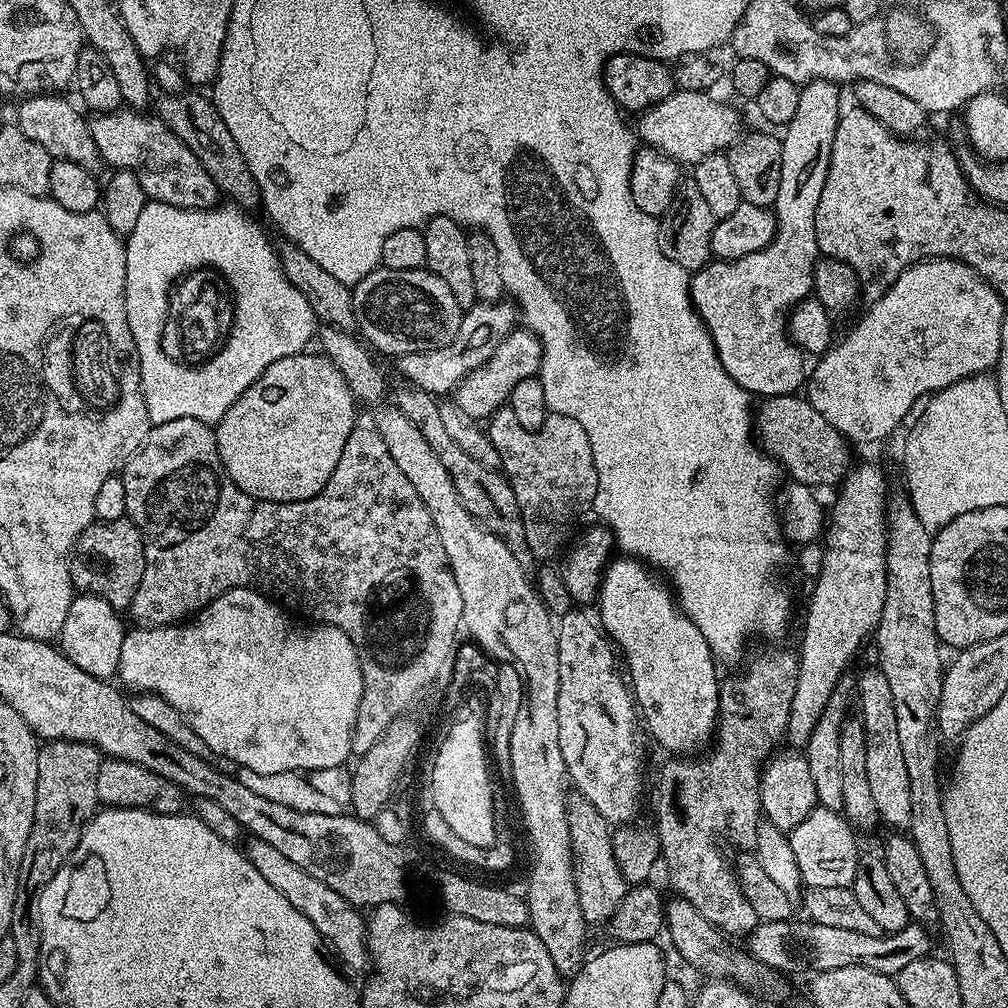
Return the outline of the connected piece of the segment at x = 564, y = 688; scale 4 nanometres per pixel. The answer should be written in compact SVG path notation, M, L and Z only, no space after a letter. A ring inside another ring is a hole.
M571 610L565 616L559 617L558 623L555 625L556 641L558 642L558 746L562 746L562 758L568 771L571 787L575 791L577 788L580 791L579 795L588 804L594 806L594 810L598 810L598 814L602 814L602 818L606 818L609 825L628 826L631 825L628 823L639 814L640 799L644 796L644 776L640 771L644 768L644 740L646 741L646 736L642 731L642 720L638 715L636 701L629 685L626 683L625 677L622 675L621 669L618 667L617 653L610 643L609 637L598 627L597 621L593 617L592 621L584 612L587 611Z

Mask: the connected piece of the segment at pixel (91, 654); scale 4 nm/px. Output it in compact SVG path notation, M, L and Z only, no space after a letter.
M87 594L73 595L70 610L66 610L66 622L58 637L58 647L78 670L86 670L99 680L111 681L119 673L122 658L122 642L126 625L120 621L121 613L97 596Z

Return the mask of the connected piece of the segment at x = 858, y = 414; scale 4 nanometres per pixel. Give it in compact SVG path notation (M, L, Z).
M933 258L911 264L883 296L867 307L868 313L841 340L839 337L813 368L811 365L806 380L806 399L853 445L886 439L907 418L916 400L923 401L952 383L987 373L1000 360L1005 301L961 260Z

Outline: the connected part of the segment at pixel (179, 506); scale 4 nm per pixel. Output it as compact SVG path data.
M176 416L174 422L162 422L149 427L144 445L136 451L122 469L124 485L126 486L126 516L138 526L144 543L144 573L142 582L132 599L130 615L141 628L165 628L167 624L178 624L196 615L200 609L207 606L214 598L235 588L255 588L257 592L276 601L289 613L299 614L312 622L332 624L341 628L354 642L356 653L364 675L362 702L358 706L358 716L352 731L352 750L359 754L370 750L378 738L390 726L390 722L399 720L405 715L408 703L419 694L423 688L428 688L440 676L440 671L449 663L454 649L457 647L456 631L461 631L464 615L462 614L462 593L458 590L458 582L454 582L454 574L450 570L450 562L446 558L446 550L442 550L442 542L438 538L438 530L434 530L434 522L426 506L422 506L422 498L410 486L406 474L398 470L394 458L390 458L390 450L386 450L386 442L382 442L371 427L358 426L346 438L346 450L342 450L342 458L338 458L338 466L334 466L334 474L330 474L330 482L314 498L299 500L289 504L279 504L269 500L256 500L250 494L238 490L234 482L226 474L216 449L216 433L213 425L203 424L198 416Z

